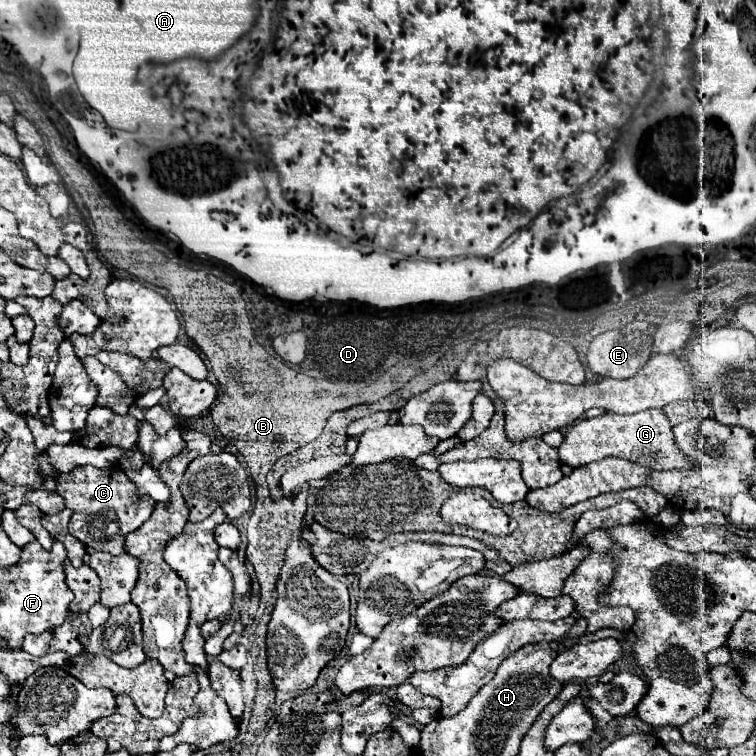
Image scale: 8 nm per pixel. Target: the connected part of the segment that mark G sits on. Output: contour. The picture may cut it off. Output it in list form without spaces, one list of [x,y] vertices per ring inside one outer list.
[[[647,409],[633,415],[605,413],[591,419],[579,419],[571,427],[567,427],[563,443],[559,445],[559,461],[573,469],[611,455],[631,459],[637,463],[641,463],[641,459],[647,459],[647,455],[651,457],[665,455],[661,459],[661,469],[675,469],[677,465],[679,467],[689,465],[675,447],[675,441],[671,435],[671,423],[663,413],[663,409]]]

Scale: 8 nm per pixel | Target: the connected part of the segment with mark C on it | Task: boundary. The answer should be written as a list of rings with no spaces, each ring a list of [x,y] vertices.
[[[93,465],[75,467],[71,473],[59,477],[57,493],[65,499],[65,507],[73,511],[69,531],[85,547],[93,551],[109,551],[113,555],[125,553],[125,537],[139,529],[153,511],[153,503],[135,499],[135,485],[119,469],[97,469]]]

